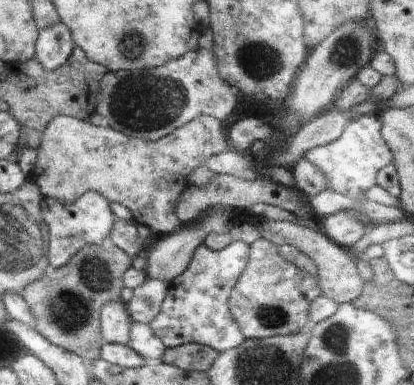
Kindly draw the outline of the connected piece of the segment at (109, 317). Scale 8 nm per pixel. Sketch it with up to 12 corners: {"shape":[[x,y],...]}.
{"shape":[[119,297],[100,316],[105,341],[127,345],[133,321]]}

